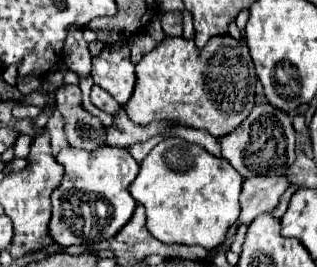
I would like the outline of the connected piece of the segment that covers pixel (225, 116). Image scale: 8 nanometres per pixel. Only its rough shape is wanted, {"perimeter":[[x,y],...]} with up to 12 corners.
{"perimeter":[[157,44],[125,104],[223,138],[255,106],[247,44]]}

